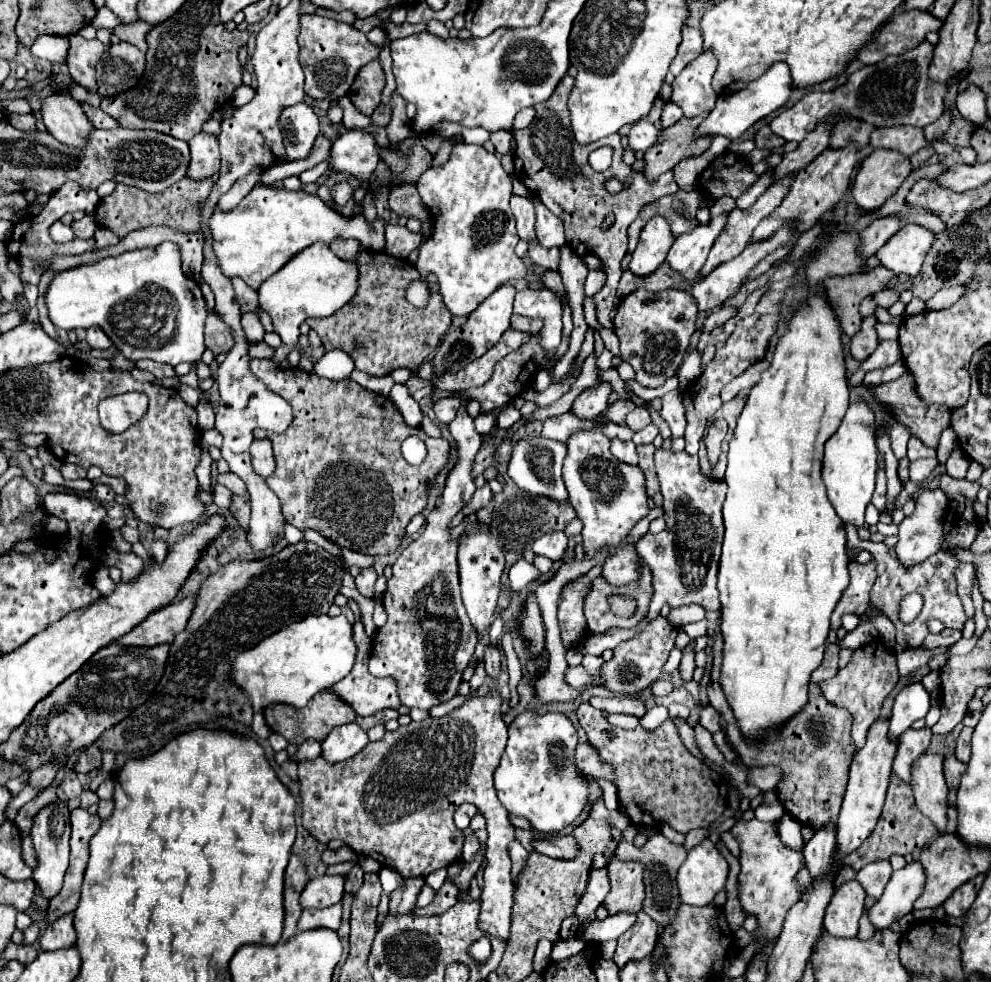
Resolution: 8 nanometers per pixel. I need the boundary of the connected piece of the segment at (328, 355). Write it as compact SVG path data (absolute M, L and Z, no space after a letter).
M329 350L313 366L313 372L317 376L323 376L323 378L329 378L329 380L345 380L353 372L353 360L345 352Z

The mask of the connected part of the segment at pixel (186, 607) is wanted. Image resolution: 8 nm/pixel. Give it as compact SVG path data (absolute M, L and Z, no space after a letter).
M187 596L181 602L173 602L143 620L129 634L121 636L121 646L141 646L151 648L155 644L171 644L175 634L185 630L185 624L193 612L195 596Z

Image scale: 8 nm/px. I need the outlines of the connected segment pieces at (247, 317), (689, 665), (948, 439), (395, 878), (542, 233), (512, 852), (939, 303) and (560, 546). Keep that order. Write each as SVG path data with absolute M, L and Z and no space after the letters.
M253 312L243 314L241 324L243 324L243 330L245 330L247 340L251 340L251 342L261 342L261 340L263 340L265 330L263 330L261 320L259 320L259 316L257 316L257 314L253 314Z
M689 644L685 650L683 650L683 660L681 660L681 666L679 666L679 672L681 672L681 680L683 682L689 682L691 676L693 676L693 670L695 670L695 662L693 662L693 644Z
M949 426L943 434L941 434L941 442L939 442L939 448L937 448L937 460L939 464L945 464L949 454L957 448L957 436L955 436L955 430Z
M383 868L381 872L379 872L379 878L381 878L381 886L383 886L383 892L385 894L391 894L393 892L393 888L397 888L401 882L405 882L395 870L391 870L391 868Z
M539 198L533 200L535 210L537 210L537 222L535 222L535 234L537 240L543 248L561 248L565 246L565 236L563 236L563 222L559 216L555 216L545 204L541 204Z
M513 840L511 842L511 848L507 848L509 850L509 856L511 856L511 860L513 860L513 876L517 878L519 876L519 872L523 870L523 866L525 866L525 862L527 862L527 850L517 842L517 840Z
M957 286L957 288L941 288L939 292L935 292L935 296L931 296L927 300L927 310L943 310L949 308L951 304L955 304L961 296L963 296L965 288Z
M547 532L533 542L533 552L559 560L567 548L567 536L563 532Z

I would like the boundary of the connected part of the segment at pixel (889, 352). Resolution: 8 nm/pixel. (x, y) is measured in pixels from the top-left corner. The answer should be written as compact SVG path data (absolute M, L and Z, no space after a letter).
M897 340L880 341L876 350L851 374L849 382L853 386L859 386L859 384L863 384L865 374L874 369L874 365L879 365L879 368L884 368L896 363L901 358L901 349Z

